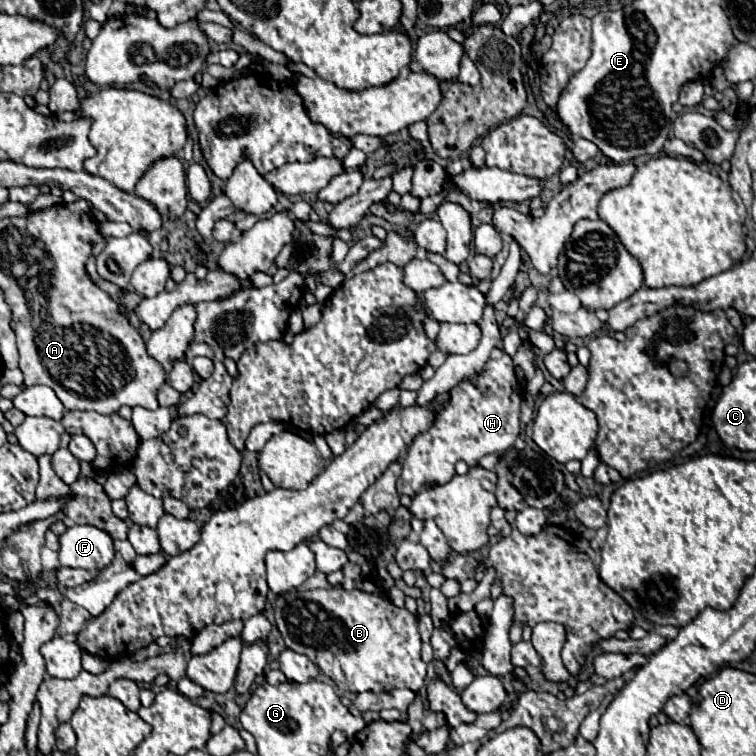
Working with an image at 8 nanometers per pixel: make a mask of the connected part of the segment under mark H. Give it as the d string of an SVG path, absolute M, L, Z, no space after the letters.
M508 354L490 358L476 378L462 380L452 388L450 404L438 414L436 424L426 434L420 434L402 458L398 492L412 498L426 486L446 484L452 480L458 460L464 460L474 468L482 456L506 452L520 434L520 392L524 392L524 384L518 380Z

